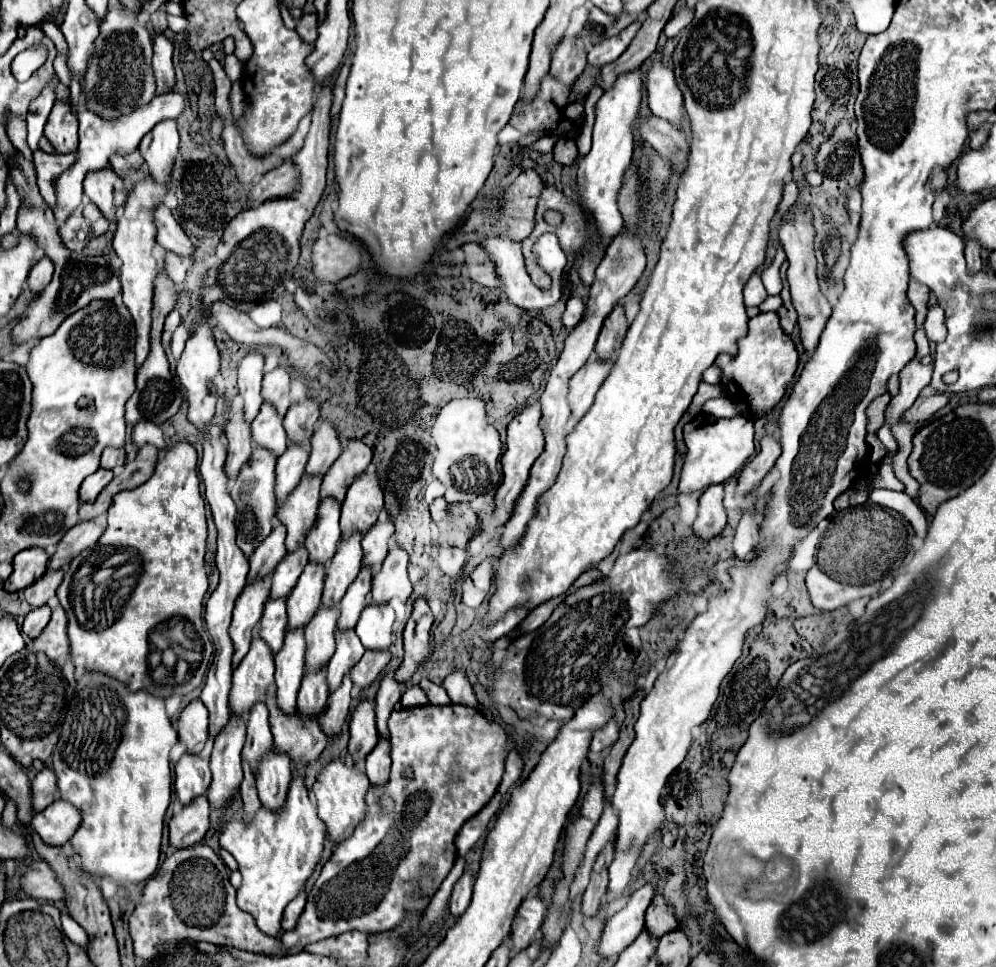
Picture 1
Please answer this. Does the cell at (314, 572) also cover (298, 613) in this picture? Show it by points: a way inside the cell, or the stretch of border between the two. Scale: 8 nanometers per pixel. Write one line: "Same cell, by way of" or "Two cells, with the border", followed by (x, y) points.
Same cell, by way of (308, 596)

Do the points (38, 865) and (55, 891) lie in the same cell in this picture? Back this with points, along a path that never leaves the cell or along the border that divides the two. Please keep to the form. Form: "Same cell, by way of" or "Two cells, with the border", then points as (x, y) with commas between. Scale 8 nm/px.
Same cell, by way of (45, 872)

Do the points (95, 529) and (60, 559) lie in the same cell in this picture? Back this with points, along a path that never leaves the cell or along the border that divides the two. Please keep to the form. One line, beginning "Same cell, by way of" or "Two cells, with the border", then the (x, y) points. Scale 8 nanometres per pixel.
Same cell, by way of (77, 545)

